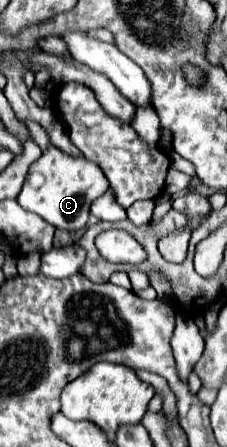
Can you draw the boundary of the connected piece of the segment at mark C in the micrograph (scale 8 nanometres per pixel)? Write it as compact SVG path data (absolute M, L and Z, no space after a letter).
M49 145L49 149L29 167L29 173L17 197L17 203L27 211L37 213L47 223L59 229L79 231L87 225L89 205L93 203L93 199L103 195L107 187L109 187L109 181L95 163L91 163L85 157L73 159L71 155L63 155L63 151Z

